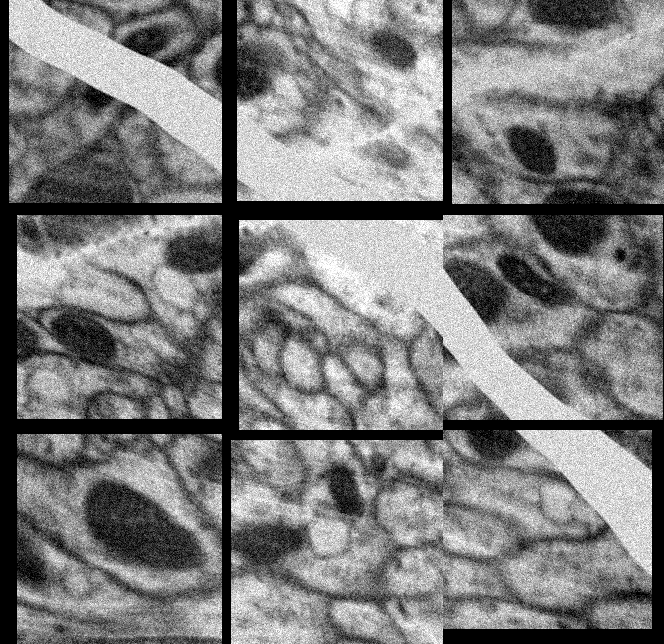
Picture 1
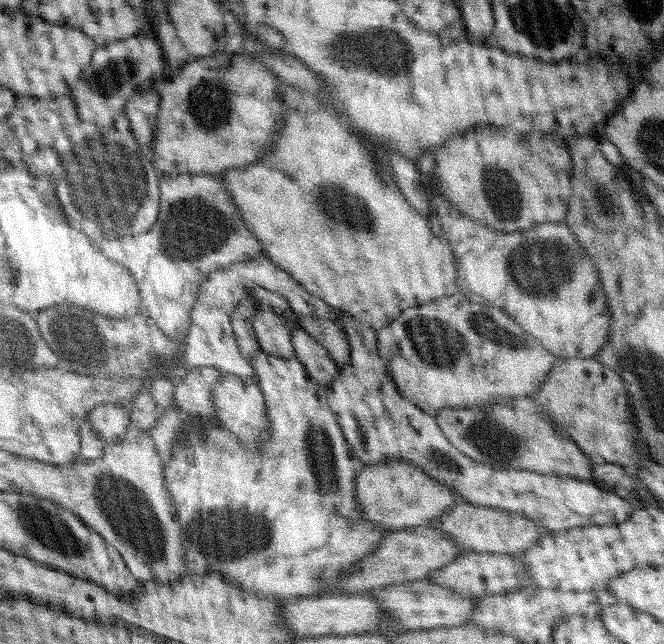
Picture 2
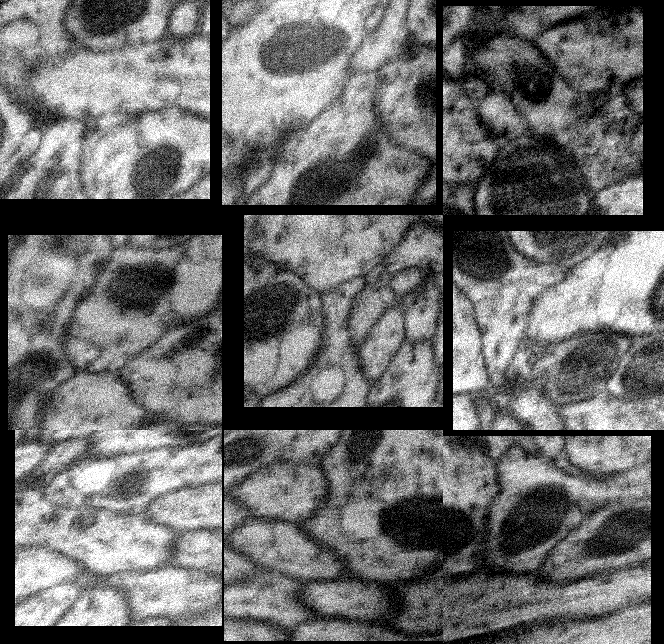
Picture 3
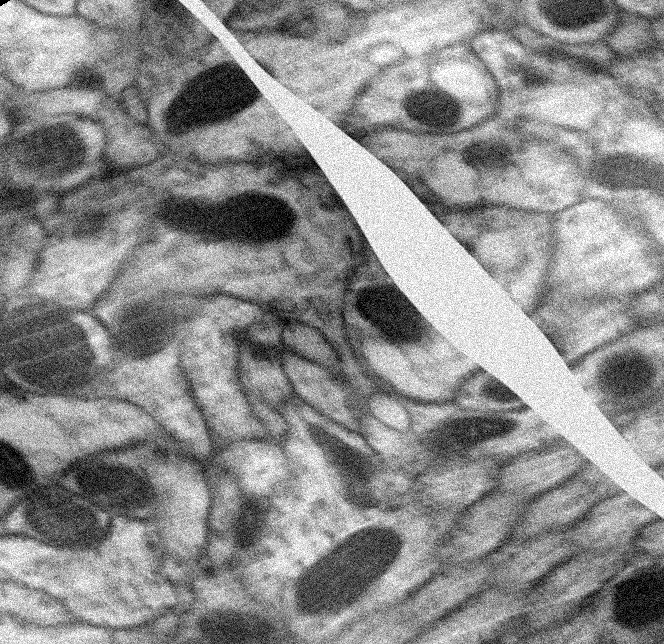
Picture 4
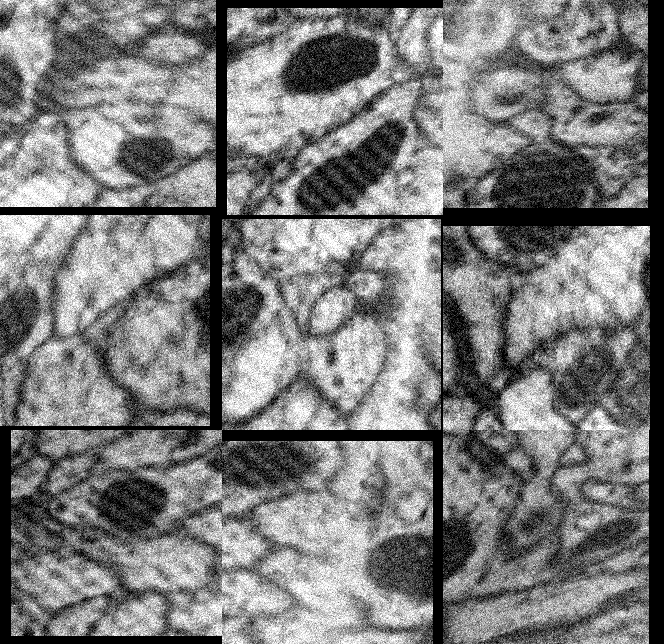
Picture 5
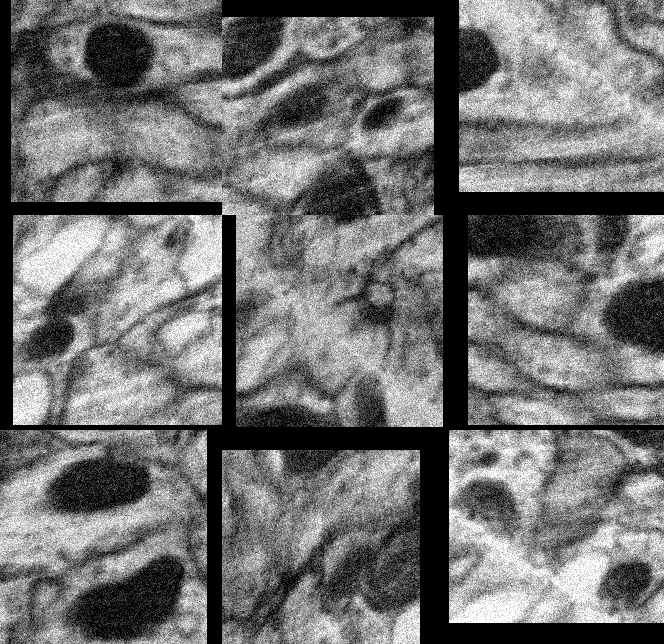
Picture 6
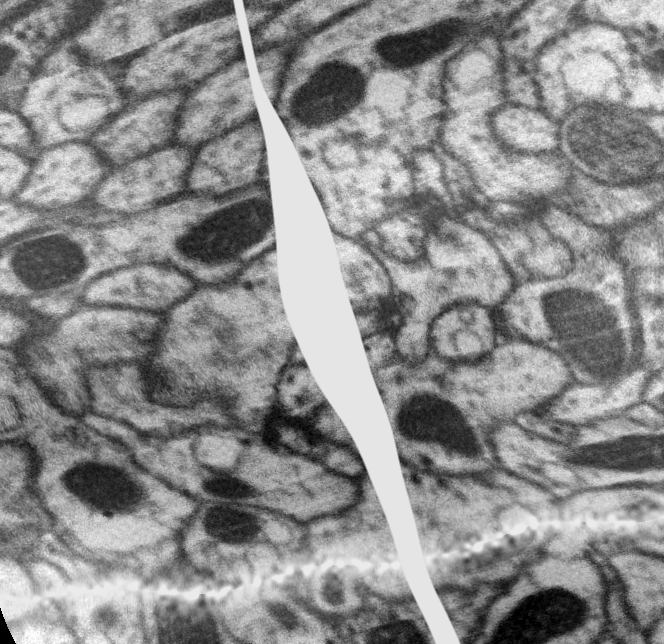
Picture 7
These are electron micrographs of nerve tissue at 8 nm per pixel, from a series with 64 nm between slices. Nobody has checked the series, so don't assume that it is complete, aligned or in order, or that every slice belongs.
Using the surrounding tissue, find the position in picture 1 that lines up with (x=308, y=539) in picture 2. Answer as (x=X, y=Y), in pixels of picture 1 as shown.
(x=336, y=544)

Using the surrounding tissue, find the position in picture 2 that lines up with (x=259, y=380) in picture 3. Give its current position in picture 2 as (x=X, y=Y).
(x=436, y=403)

